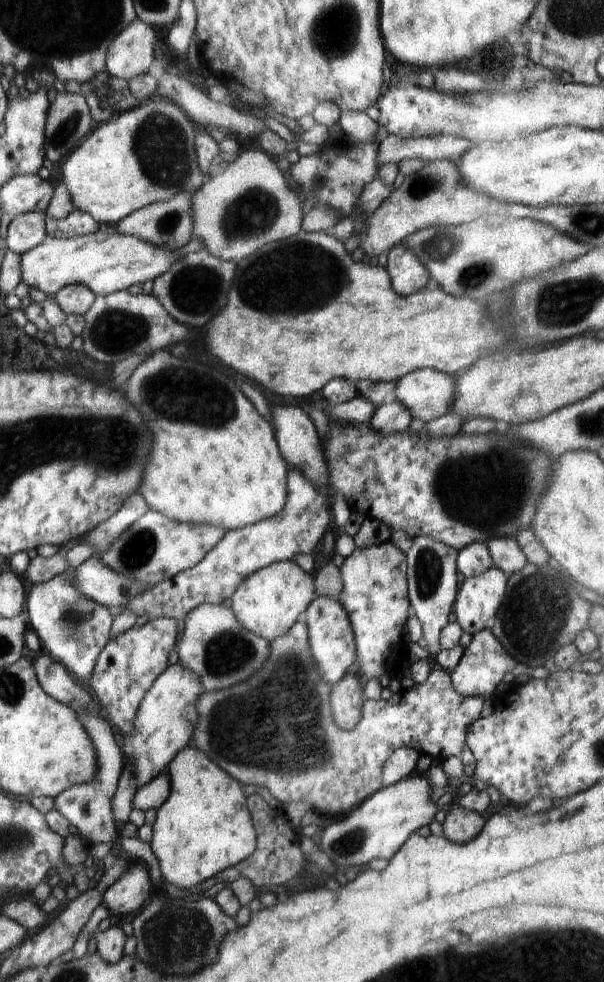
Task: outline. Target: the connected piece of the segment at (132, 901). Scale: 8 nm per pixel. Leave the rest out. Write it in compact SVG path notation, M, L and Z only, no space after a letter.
M135 862L120 880L103 894L103 903L112 914L132 914L142 908L150 896L150 876L148 868L142 862Z

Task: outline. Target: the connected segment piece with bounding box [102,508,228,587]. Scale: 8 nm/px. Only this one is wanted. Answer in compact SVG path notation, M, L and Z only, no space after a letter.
M148 509L104 554L102 560L114 572L126 574L152 587L171 579L183 570L196 566L228 530L214 524L186 524L172 520L161 512Z

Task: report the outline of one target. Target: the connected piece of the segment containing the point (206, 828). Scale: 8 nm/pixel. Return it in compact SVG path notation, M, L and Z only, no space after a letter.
M186 746L180 750L168 764L167 773L170 777L170 794L157 810L149 844L160 865L165 885L176 891L189 890L212 876L221 876L241 860L247 859L256 848L257 834L240 784L232 776L228 778L229 774L220 770L198 747Z

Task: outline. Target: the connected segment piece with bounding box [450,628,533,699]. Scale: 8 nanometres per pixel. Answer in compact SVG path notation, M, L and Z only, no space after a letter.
M490 628L481 630L475 635L472 635L470 644L464 649L464 654L458 662L458 666L450 673L452 686L460 696L480 697L487 699L490 696L494 697L494 690L500 684L505 674L513 674L515 677L527 674L530 676L533 671L532 667L526 664L516 662L512 656L508 654L506 648L502 646L494 634L490 632Z

